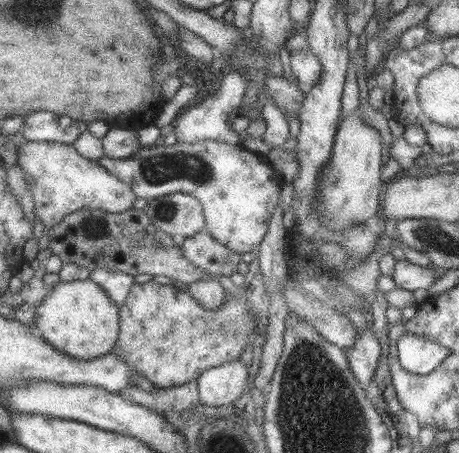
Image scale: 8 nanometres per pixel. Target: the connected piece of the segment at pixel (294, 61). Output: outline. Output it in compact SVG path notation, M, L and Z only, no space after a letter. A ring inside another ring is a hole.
M310 48L309 50L292 51L290 53L290 64L304 93L309 93L322 81L324 66Z

